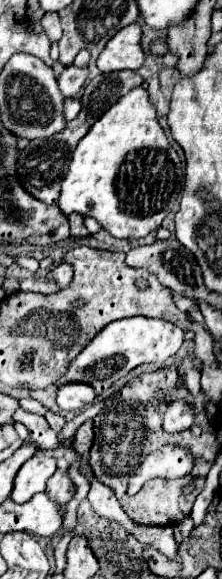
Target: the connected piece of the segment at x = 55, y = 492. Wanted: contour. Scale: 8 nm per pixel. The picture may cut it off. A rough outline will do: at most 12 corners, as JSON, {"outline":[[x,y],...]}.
{"outline":[[56,470],[48,480],[48,496],[66,506],[76,486],[68,472]]}

